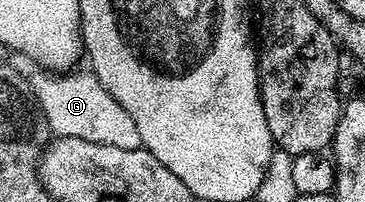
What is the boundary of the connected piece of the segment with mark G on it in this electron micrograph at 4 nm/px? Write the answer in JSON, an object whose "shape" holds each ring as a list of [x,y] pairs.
{"shape":[[[35,64],[27,65],[26,68],[24,75],[31,88],[31,94],[42,108],[49,131],[55,137],[90,140],[94,144],[110,144],[114,148],[127,150],[141,149],[138,124],[134,124],[130,112],[126,112],[102,88],[101,82],[91,70],[76,70],[61,76],[53,76]]]}

